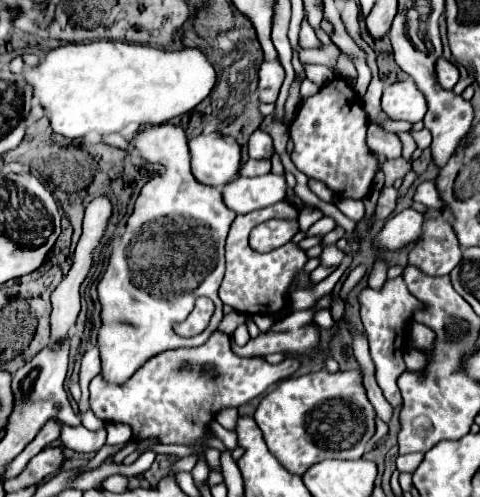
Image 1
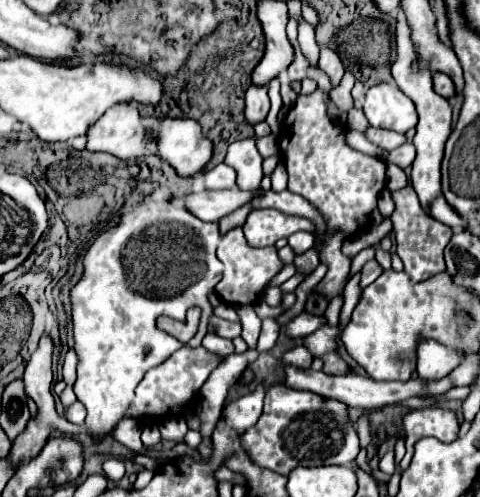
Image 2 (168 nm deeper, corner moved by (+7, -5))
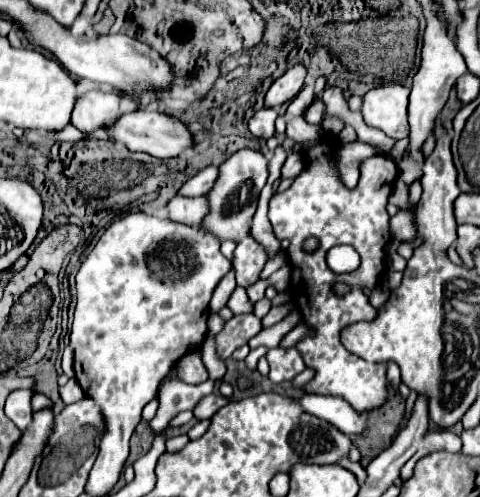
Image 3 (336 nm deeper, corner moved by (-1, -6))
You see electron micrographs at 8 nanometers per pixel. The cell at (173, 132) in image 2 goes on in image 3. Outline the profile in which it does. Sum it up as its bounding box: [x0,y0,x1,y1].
[104,108,192,158]

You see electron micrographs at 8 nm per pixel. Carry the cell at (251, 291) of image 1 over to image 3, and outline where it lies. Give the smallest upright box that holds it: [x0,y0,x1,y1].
[234,238,268,288]

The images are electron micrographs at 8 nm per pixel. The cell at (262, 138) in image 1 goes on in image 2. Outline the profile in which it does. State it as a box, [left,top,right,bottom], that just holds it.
[224,137,264,191]

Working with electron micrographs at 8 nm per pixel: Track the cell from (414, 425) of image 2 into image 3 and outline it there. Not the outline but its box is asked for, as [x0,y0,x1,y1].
[402,430,462,480]

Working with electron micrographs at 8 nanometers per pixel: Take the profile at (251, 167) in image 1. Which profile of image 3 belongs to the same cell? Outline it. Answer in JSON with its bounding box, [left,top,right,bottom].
[178,166,218,198]

